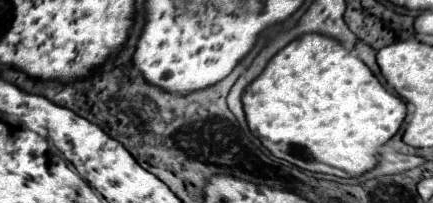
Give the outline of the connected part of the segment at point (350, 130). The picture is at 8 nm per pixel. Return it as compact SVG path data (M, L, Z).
M307 34L277 52L263 74L245 90L243 106L251 134L277 158L313 174L357 178L379 164L379 148L391 140L407 116L399 96L389 94L373 72L333 38Z

